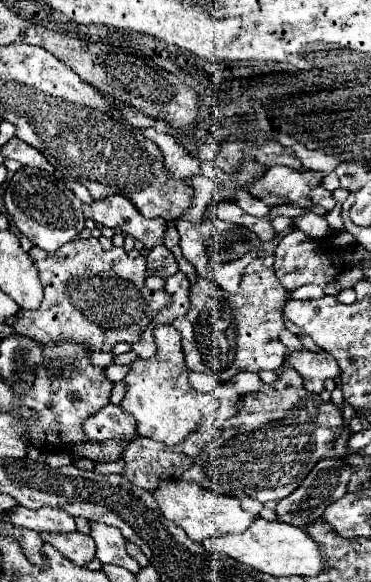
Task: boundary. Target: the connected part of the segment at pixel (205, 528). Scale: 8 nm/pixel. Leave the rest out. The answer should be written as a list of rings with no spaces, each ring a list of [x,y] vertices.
[[[168,479],[168,481],[158,483],[158,487],[152,491],[152,495],[154,495],[162,515],[166,519],[174,521],[178,527],[182,527],[192,541],[204,541],[206,537],[218,535],[218,533],[242,533],[257,517],[250,516],[250,513],[240,507],[240,499],[200,487],[194,481],[184,483],[178,479]]]

